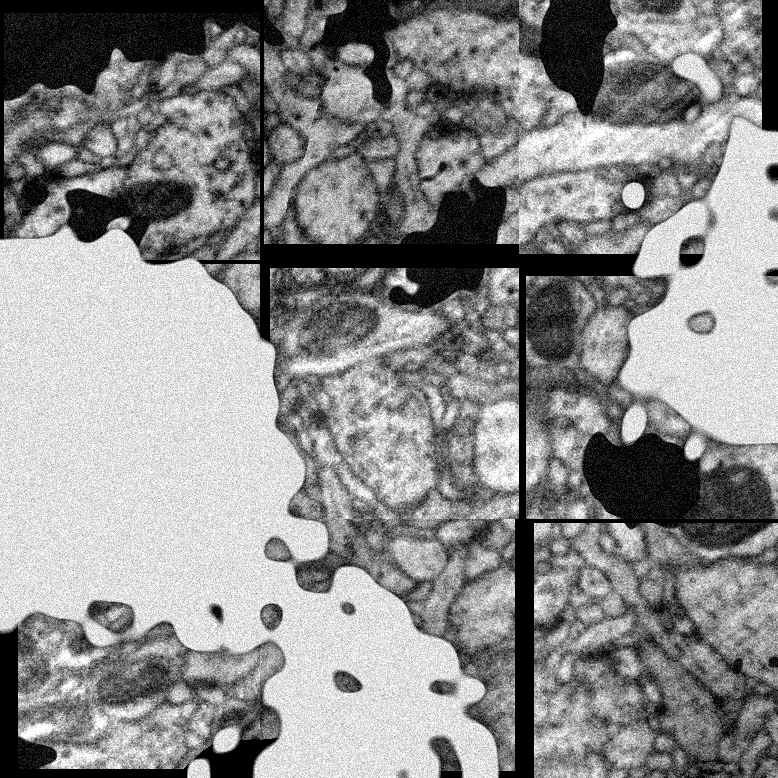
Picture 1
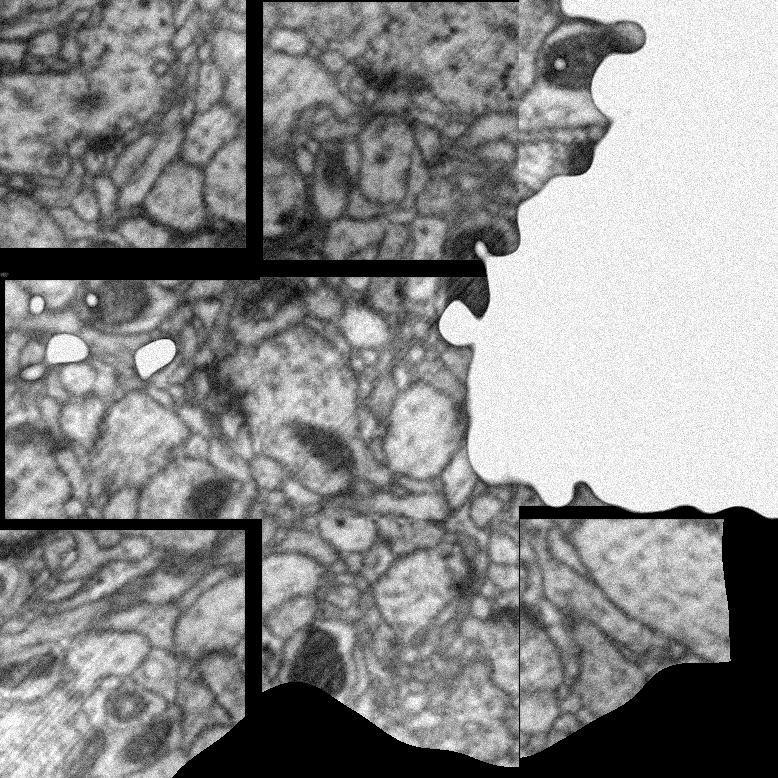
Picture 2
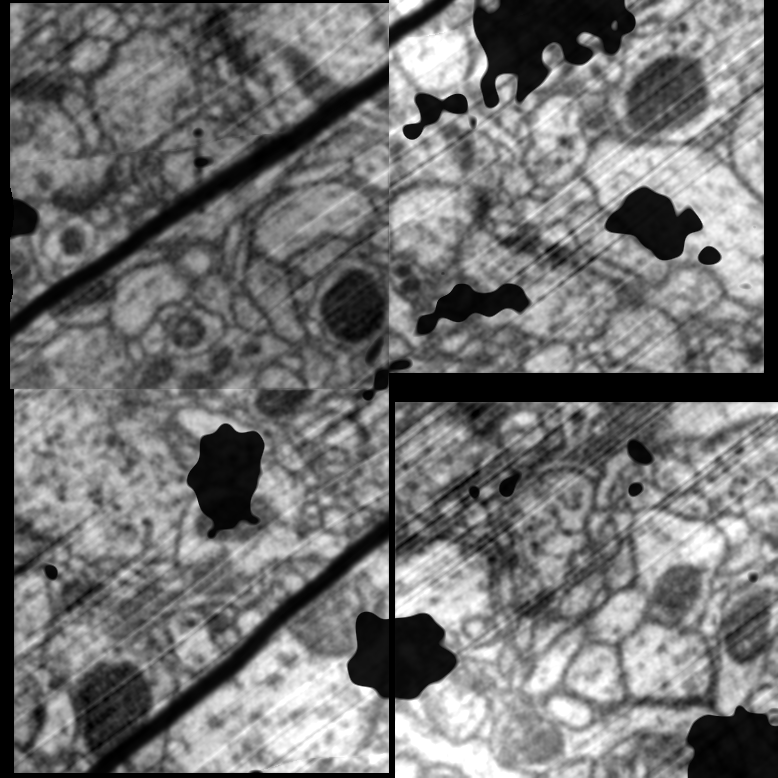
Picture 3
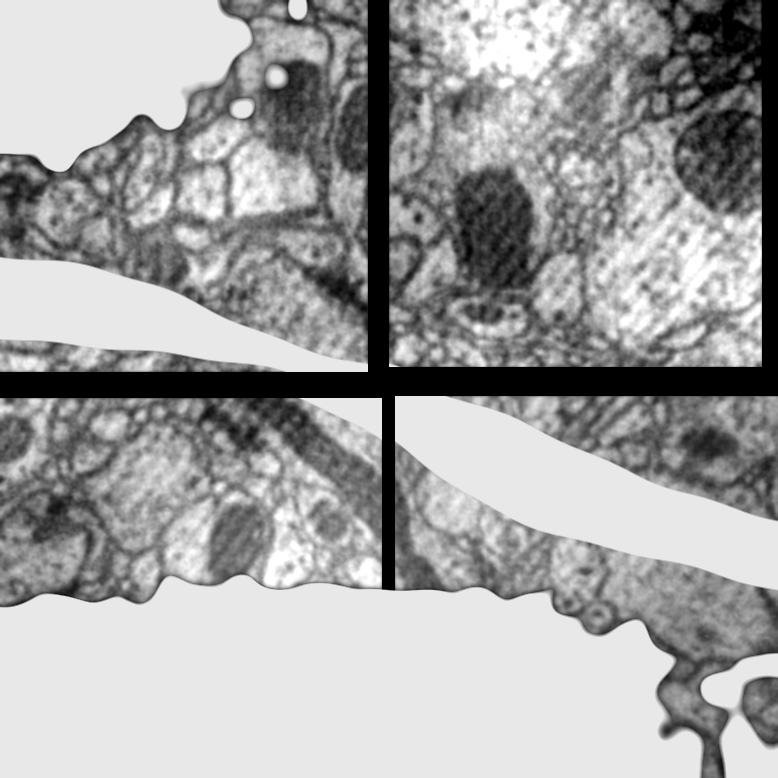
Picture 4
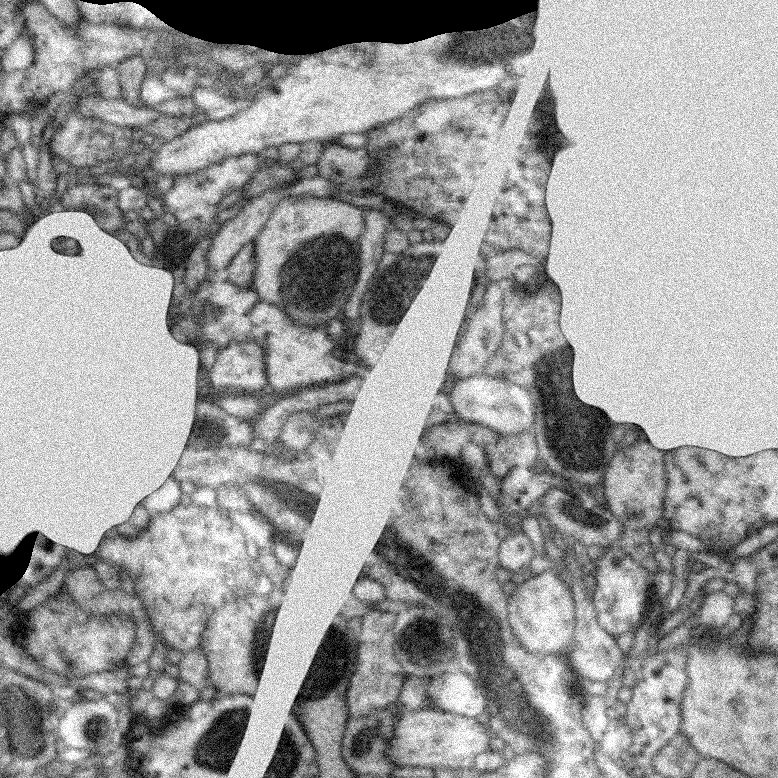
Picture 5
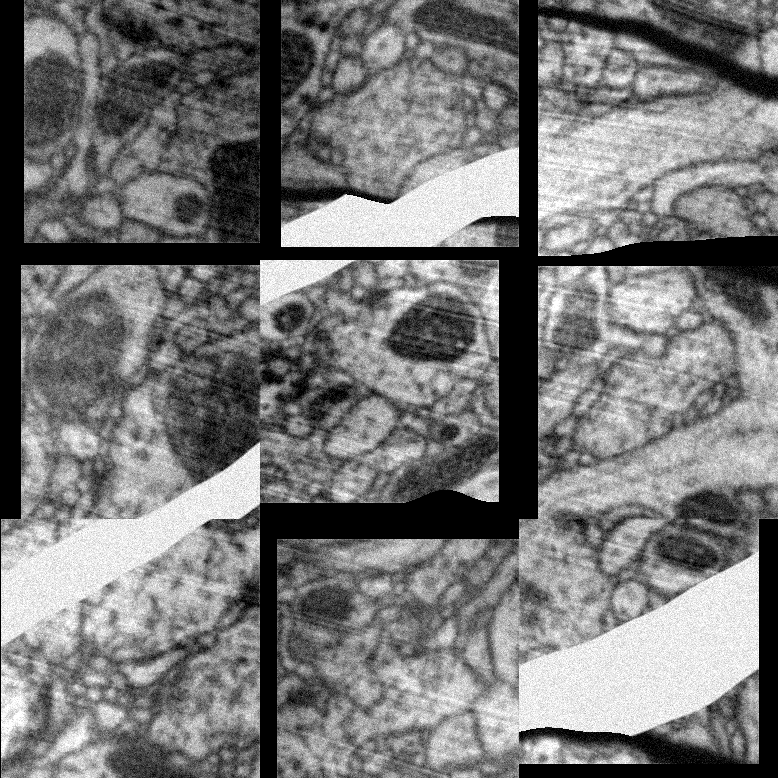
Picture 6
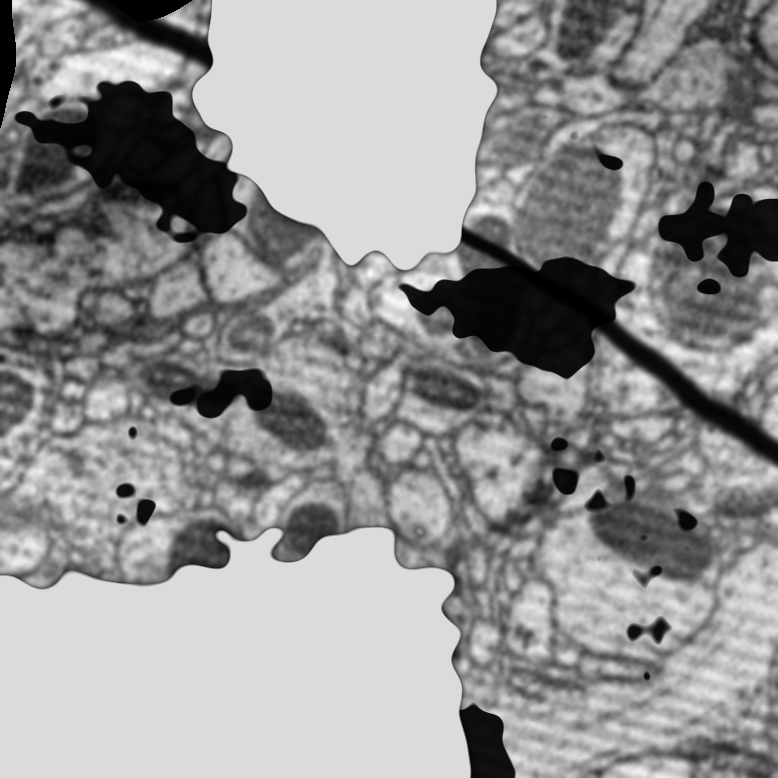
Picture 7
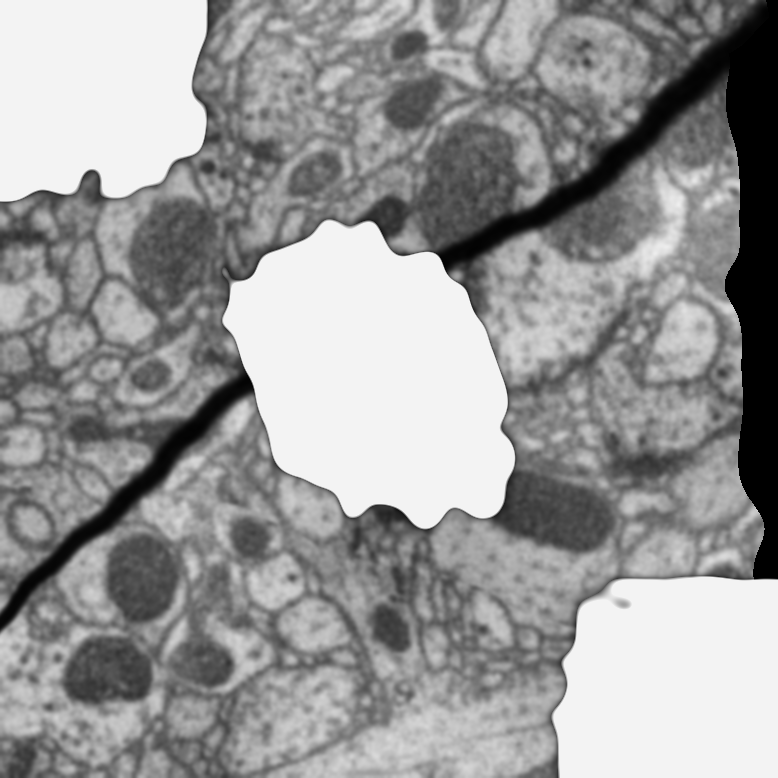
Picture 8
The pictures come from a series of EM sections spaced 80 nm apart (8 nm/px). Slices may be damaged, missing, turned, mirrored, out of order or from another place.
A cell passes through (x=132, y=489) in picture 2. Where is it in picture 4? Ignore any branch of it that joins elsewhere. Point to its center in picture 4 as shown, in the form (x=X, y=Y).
(x=145, y=572)

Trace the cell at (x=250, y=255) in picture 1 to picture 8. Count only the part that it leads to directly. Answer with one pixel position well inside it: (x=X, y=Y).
(x=71, y=336)

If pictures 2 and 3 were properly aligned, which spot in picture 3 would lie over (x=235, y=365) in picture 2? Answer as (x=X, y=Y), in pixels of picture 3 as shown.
(x=259, y=21)

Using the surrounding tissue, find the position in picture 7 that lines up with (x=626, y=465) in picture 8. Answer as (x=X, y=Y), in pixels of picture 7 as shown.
(x=735, y=498)

